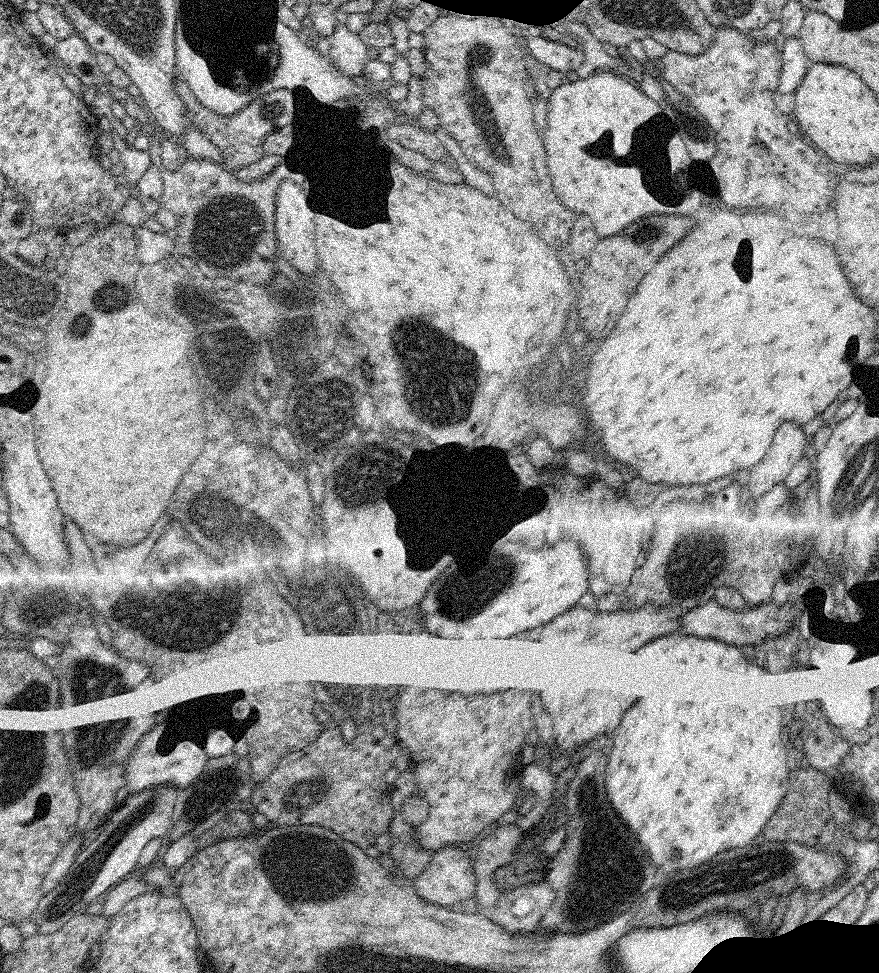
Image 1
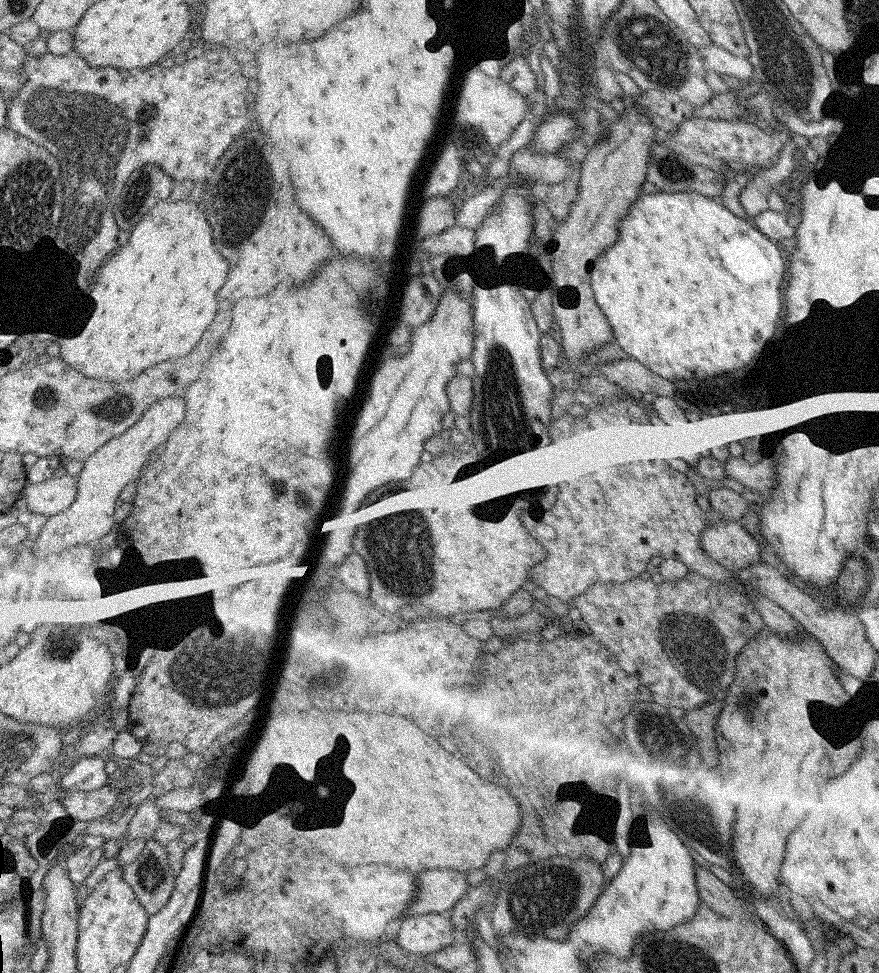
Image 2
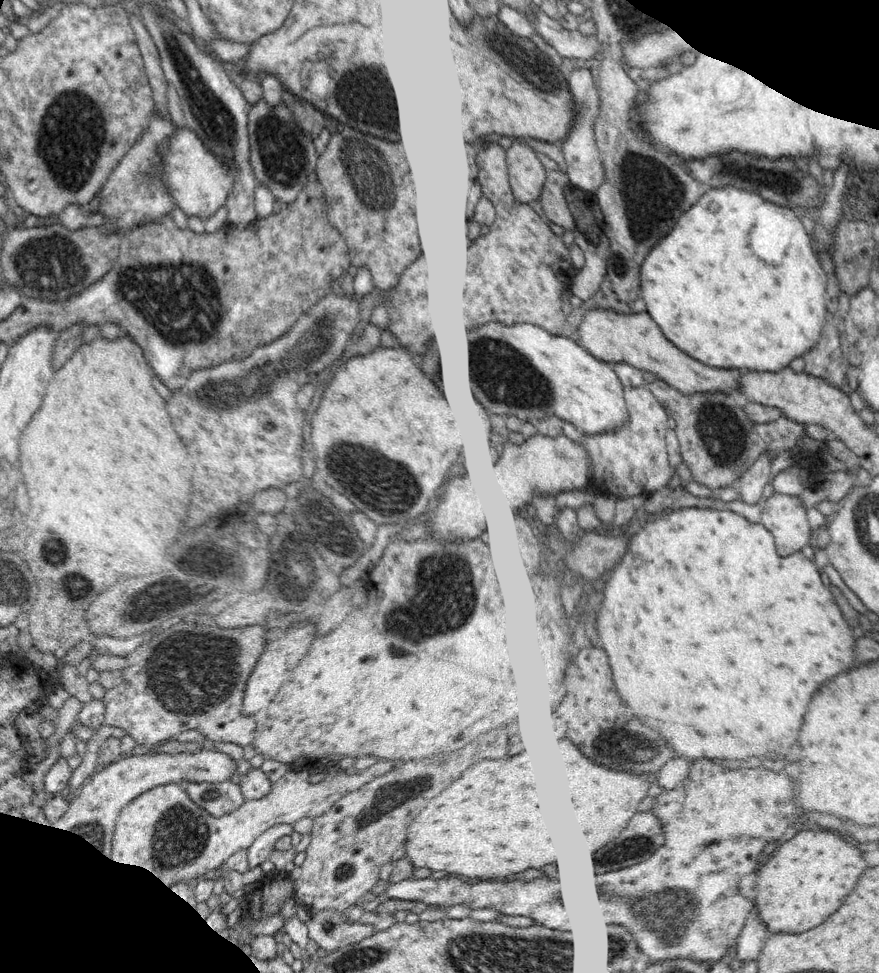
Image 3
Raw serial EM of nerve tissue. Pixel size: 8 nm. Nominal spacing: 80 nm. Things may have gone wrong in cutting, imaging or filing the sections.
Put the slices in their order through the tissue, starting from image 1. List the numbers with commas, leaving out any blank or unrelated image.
1, 3, 2

